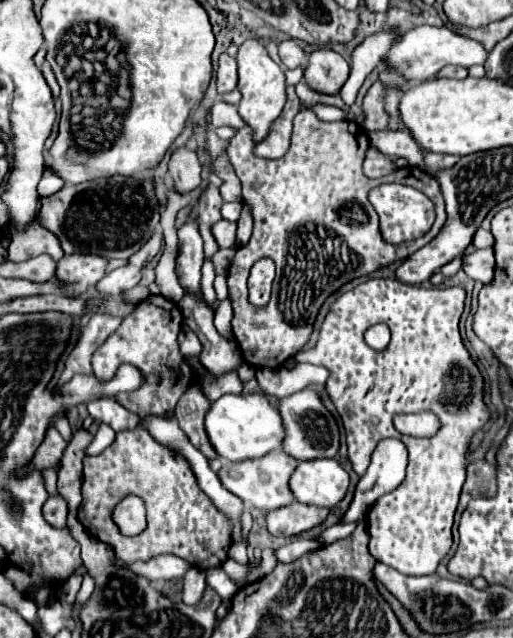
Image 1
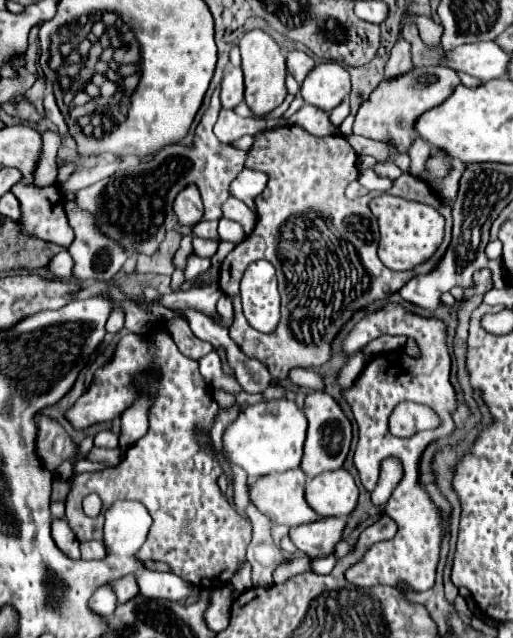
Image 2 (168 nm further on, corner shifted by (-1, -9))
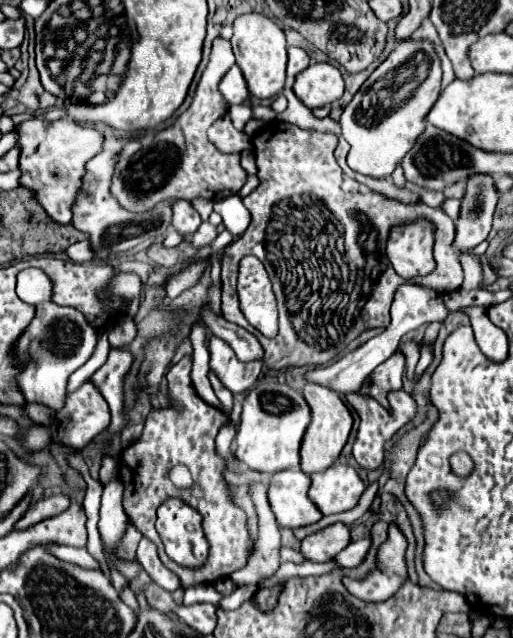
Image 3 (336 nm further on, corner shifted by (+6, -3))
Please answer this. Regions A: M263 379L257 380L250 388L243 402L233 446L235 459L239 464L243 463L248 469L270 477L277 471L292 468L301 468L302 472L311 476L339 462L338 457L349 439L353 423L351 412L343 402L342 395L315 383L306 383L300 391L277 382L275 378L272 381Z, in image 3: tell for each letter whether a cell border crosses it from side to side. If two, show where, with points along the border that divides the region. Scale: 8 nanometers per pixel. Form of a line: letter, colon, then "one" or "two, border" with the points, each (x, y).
A: two, border (301, 391), (309, 407), (310, 420), (303, 432), (298, 451), (300, 467)

